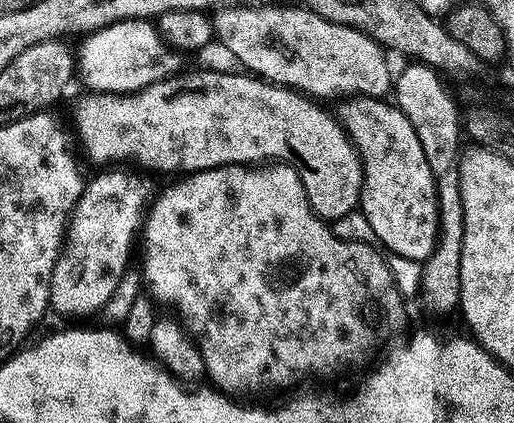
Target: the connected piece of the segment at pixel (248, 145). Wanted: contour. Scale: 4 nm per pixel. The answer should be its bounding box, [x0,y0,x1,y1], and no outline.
[73,68,361,220]

